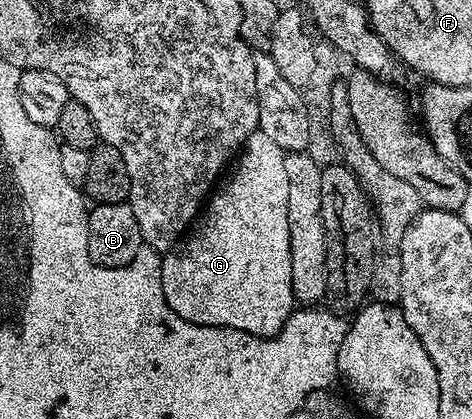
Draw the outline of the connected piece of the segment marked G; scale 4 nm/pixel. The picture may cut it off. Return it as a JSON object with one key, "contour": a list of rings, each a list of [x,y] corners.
{"contour":[[[255,131],[245,139],[245,146],[241,149],[232,169],[233,177],[222,183],[208,197],[207,203],[202,207],[195,223],[186,231],[183,239],[172,250],[161,257],[161,281],[163,282],[163,294],[167,298],[167,306],[179,314],[187,322],[195,322],[199,326],[219,326],[246,332],[252,336],[268,338],[277,335],[285,320],[295,311],[293,299],[293,287],[291,286],[291,238],[287,230],[287,162],[286,153],[268,134]]]}

